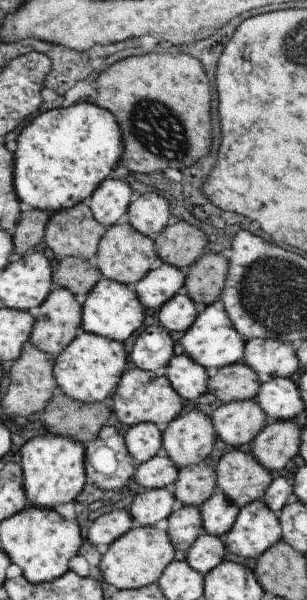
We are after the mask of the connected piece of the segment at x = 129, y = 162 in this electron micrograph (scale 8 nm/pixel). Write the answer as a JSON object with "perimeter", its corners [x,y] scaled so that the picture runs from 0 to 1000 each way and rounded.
{"perimeter":[[[482,87],[381,102],[316,128],[313,155],[274,168],[375,192],[407,242],[384,275],[410,278],[427,288],[492,290],[492,285],[531,285],[544,278],[616,278],[661,262],[687,242],[687,138],[655,105],[622,92]]]}

